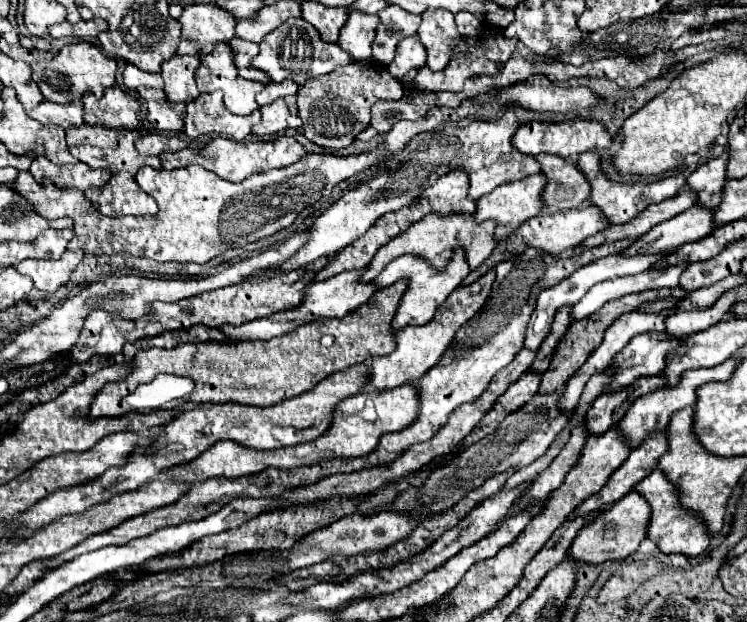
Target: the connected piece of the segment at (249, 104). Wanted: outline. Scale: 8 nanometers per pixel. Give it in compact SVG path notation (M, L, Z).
M226 43L214 45L214 51L206 55L196 71L196 85L200 93L222 91L224 105L234 115L250 115L258 109L254 95L264 89L264 83L248 81L238 75L232 59L232 51Z

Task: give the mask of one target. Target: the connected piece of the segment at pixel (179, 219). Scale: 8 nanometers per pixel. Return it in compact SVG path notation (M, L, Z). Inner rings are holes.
M434 107L426 117L418 121L398 121L388 131L386 145L380 145L372 153L356 157L336 155L306 155L298 163L258 175L250 175L242 183L230 183L216 173L206 171L202 165L188 165L186 169L158 171L142 167L136 175L142 191L156 199L160 211L156 215L138 217L106 217L76 189L58 189L50 181L36 183L30 171L20 171L14 181L14 191L32 203L34 211L44 219L70 217L74 221L76 237L68 249L82 249L86 255L116 255L130 253L134 257L148 257L160 263L206 263L226 249L240 249L252 241L260 241L286 229L294 223L298 213L328 195L340 181L364 171L366 167L380 163L384 155L396 153L408 145L408 141L424 131L432 131L440 123L448 121L444 107Z

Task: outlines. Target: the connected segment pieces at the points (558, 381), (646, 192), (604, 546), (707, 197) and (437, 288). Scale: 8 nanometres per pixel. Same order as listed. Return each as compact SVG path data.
M674 287L674 289L664 289L664 295L660 291L646 291L646 293L632 293L626 295L622 299L614 299L610 303L606 303L602 309L598 309L594 315L582 319L582 323L572 323L566 337L558 343L558 349L554 351L552 363L548 367L546 373L542 373L542 383L540 383L540 391L538 393L550 393L556 389L562 389L566 379L570 379L570 375L574 375L574 371L578 371L578 367L582 367L582 363L586 363L586 359L592 355L592 351L602 343L602 335L606 331L606 327L610 327L610 323L614 323L614 319L618 319L620 315L628 313L628 311L636 311L642 303L656 299L656 297L676 297L676 299L684 299L686 291L682 291L682 287Z
M594 151L582 153L576 163L578 163L580 171L584 171L584 175L592 183L592 197L590 197L592 203L602 209L602 213L608 217L608 221L612 225L628 223L640 211L644 211L648 205L660 203L664 199L670 199L670 197L674 197L680 191L680 175L672 175L672 177L666 177L666 179L660 179L660 181L654 181L654 183L618 183L618 181L612 181L602 171L602 167L600 167L600 155L594 153Z
M630 491L624 499L610 505L606 511L600 513L600 517L594 523L588 523L578 537L574 539L568 557L576 563L604 563L604 561L620 561L632 555L640 541L646 537L646 527L650 523L650 505L648 501L638 493Z
M726 157L710 159L700 165L686 183L694 193L698 193L698 203L704 207L718 207L722 201L722 187L726 185Z
M458 247L458 249L454 251L454 255L450 257L450 263L446 263L444 271L434 271L424 259L418 259L416 255L402 255L402 257L394 259L394 263L390 263L390 265L376 277L374 283L378 283L380 287L388 287L388 285L396 283L398 279L404 279L404 277L410 279L410 287L408 287L408 291L404 293L404 297L402 297L402 301L400 301L400 307L398 307L398 313L396 313L396 317L394 317L394 321L392 321L392 327L398 331L398 329L402 329L402 327L406 327L406 325L424 325L424 323L428 323L428 321L434 317L436 309L446 301L446 297L448 297L454 289L458 289L458 287L462 285L462 281L464 281L464 277L466 277L468 273L470 273L470 267L468 267L468 263L466 263L464 251L462 251L462 247Z

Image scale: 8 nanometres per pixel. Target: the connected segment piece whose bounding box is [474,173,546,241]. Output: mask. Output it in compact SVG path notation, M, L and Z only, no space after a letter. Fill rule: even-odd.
M542 173L528 175L526 179L520 179L520 181L514 181L514 183L506 183L502 187L496 187L490 195L484 195L484 197L478 199L478 209L476 209L474 219L478 223L482 223L486 219L496 221L496 239L504 241L524 221L528 221L530 217L536 217L544 209L544 203L542 203L542 191L544 191L544 187L546 187L546 177Z

